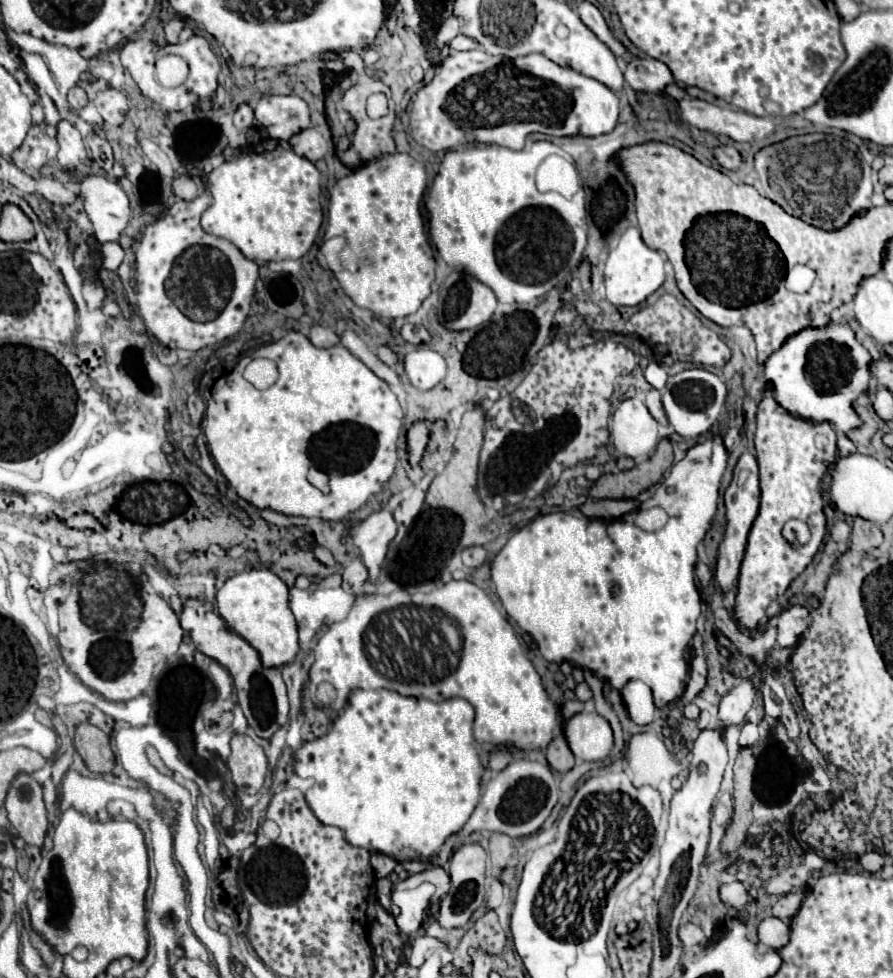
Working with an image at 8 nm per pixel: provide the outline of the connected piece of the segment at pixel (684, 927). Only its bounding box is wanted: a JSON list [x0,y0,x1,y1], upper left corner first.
[679,924,703,946]

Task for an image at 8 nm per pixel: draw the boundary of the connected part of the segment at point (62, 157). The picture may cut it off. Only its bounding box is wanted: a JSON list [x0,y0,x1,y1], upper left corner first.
[57,120,87,170]

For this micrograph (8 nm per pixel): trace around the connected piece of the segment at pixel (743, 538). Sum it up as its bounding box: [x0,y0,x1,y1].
[715,452,759,590]

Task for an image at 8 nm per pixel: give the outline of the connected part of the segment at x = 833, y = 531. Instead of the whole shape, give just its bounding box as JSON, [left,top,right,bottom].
[830,521,851,544]

